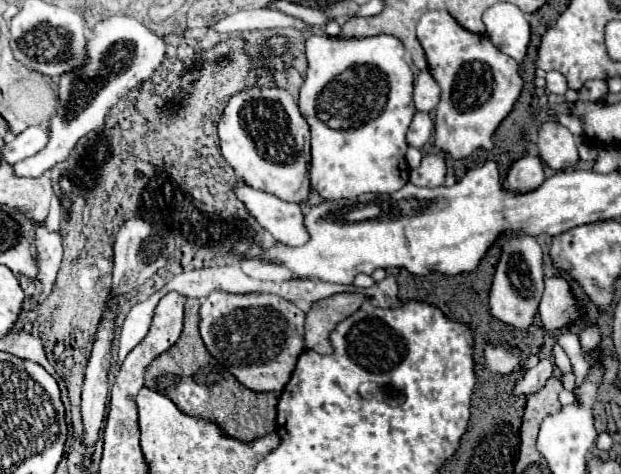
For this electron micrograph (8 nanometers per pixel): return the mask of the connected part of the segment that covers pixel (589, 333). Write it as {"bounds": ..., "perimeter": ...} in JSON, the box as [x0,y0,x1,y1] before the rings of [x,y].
{"bounds":[580,324,602,356],"perimeter":[[[590,324],[580,332],[580,344],[582,344],[582,352],[584,356],[588,356],[592,350],[600,350],[602,348],[602,330],[598,324]]]}

